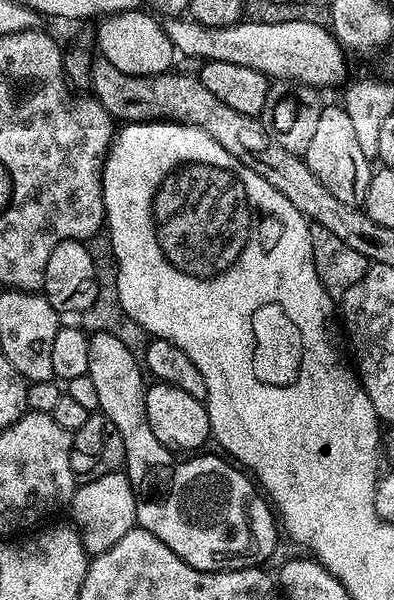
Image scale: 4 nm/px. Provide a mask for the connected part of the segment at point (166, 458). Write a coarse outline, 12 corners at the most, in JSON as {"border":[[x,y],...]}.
{"border":[[89,338],[123,439],[137,525],[215,573],[265,563],[270,502],[224,456],[174,454],[147,423],[142,362]]}

